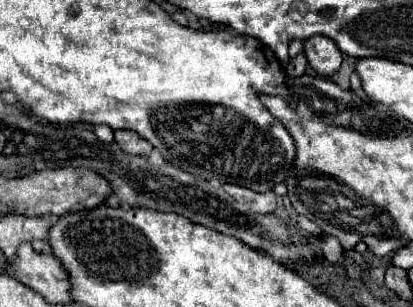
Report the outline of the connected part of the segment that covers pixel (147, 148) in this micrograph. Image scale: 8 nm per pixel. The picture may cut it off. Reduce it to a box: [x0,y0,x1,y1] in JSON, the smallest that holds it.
[114,131,152,155]

